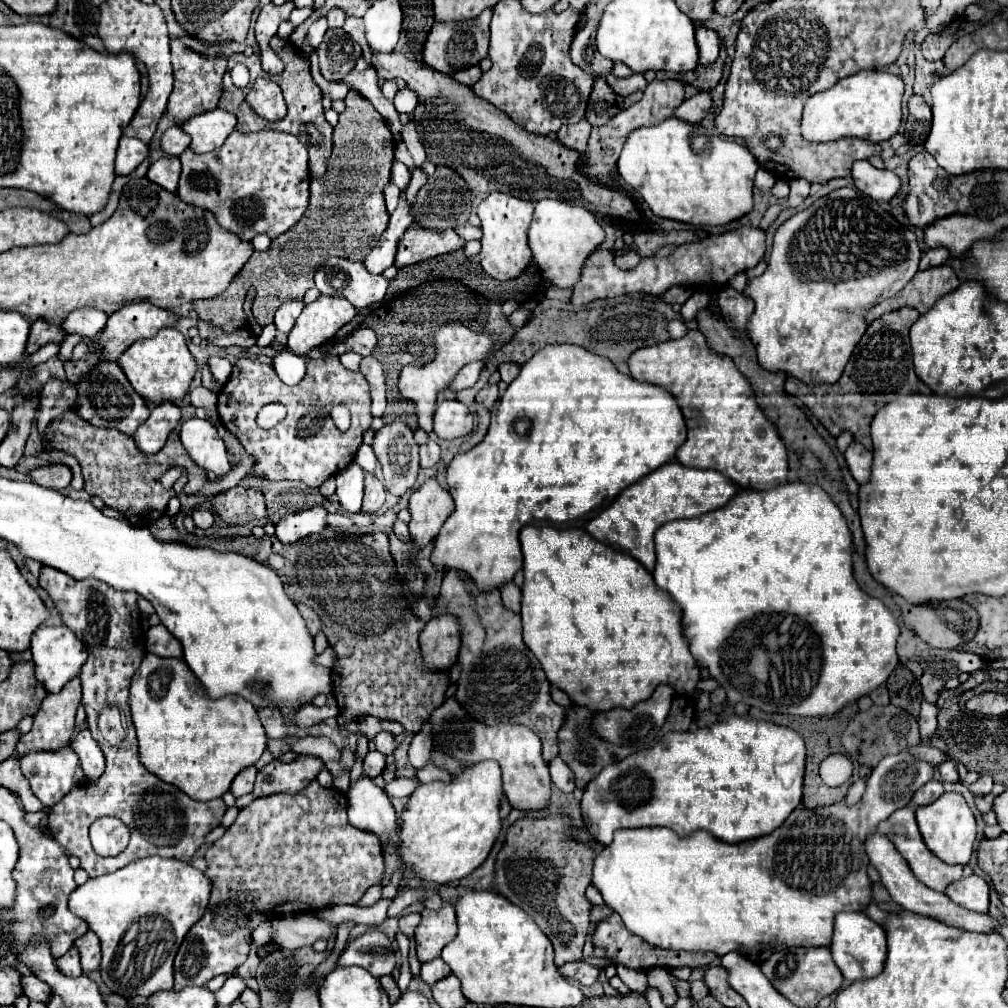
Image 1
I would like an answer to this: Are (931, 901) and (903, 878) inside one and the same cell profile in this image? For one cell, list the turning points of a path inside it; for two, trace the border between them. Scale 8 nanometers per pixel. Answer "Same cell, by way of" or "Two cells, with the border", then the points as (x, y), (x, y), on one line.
Same cell, by way of (914, 892)

